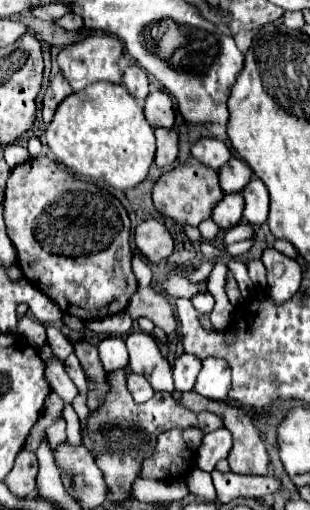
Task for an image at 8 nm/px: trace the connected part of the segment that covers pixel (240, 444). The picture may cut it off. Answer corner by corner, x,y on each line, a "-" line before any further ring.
195,390
193,392
185,392
183,394
183,400
181,400
181,406
185,406
187,410
191,412
203,412
203,410
209,410
209,412
215,412
223,418
225,422
225,428
231,432
233,436
233,448
229,452
229,466
235,474
267,474
267,468
269,468
269,458
267,458
267,452
265,452
265,444
261,440
261,434
259,430
255,428
251,416
239,408
235,402
227,400
227,402
219,402
219,400
209,400
209,398
203,398
201,394
197,394

